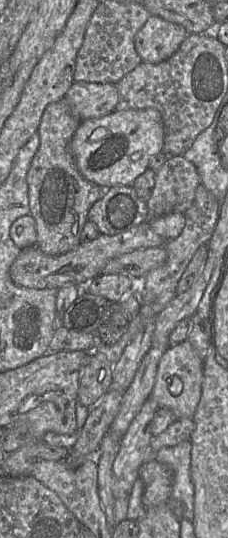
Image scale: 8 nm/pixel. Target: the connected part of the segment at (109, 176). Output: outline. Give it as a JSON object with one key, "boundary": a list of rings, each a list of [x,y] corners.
{"boundary":[[[114,110],[103,117],[81,121],[71,140],[70,150],[81,175],[108,190],[116,186],[130,186],[144,173],[150,159],[163,152],[164,135],[164,124],[158,110]]]}

